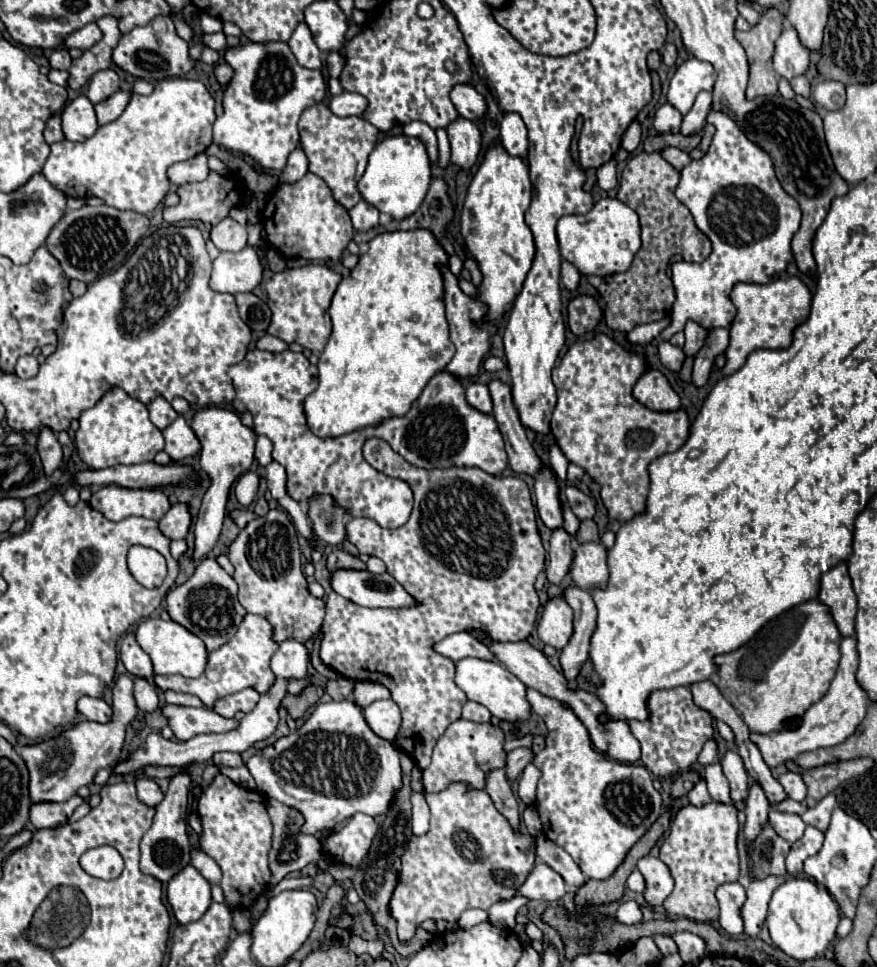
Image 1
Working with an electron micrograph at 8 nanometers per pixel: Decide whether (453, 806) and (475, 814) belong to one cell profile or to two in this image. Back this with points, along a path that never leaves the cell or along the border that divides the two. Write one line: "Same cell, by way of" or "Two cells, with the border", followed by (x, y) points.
Same cell, by way of (465, 818)

